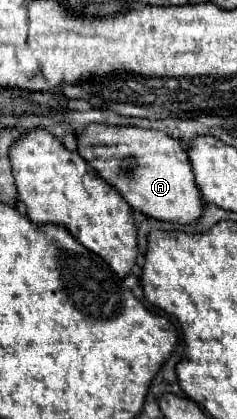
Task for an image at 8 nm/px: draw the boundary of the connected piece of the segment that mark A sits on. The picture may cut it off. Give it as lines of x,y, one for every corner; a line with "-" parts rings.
88,125
78,135
78,153
104,177
136,211
170,223
192,225
202,217
204,201
184,145
164,131
140,127

